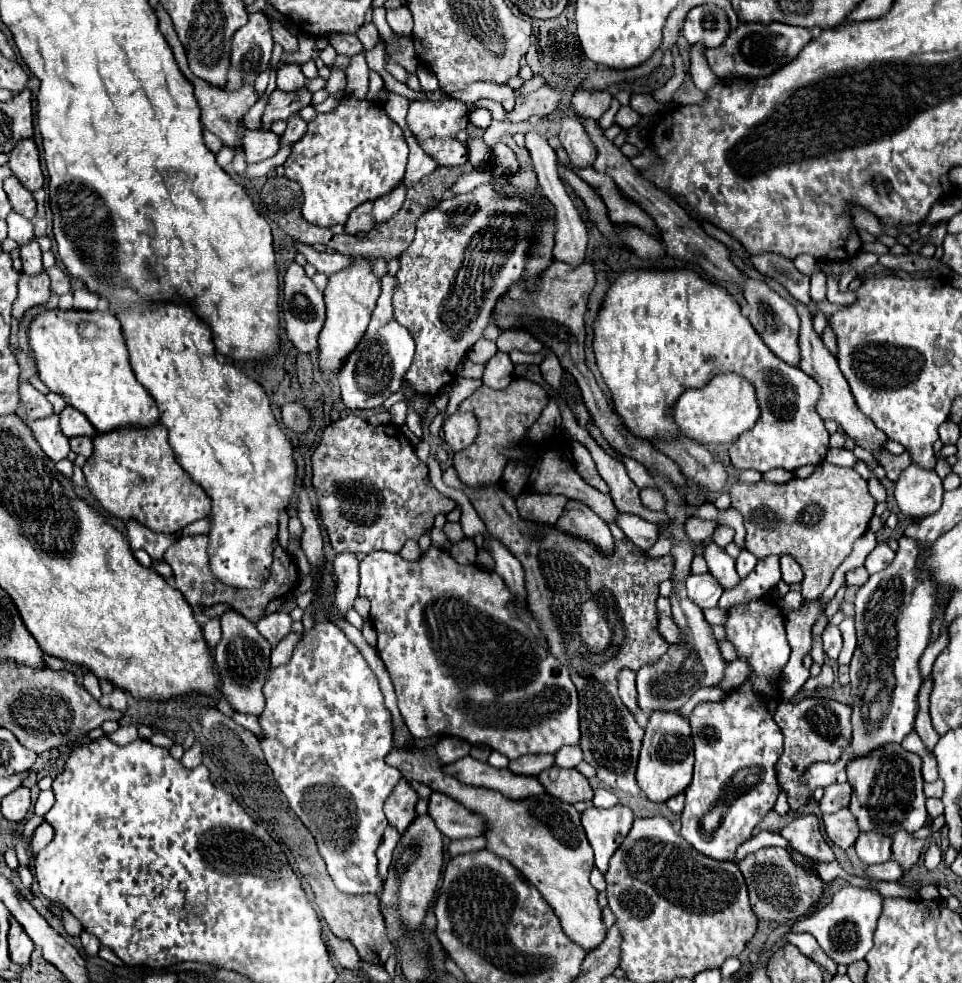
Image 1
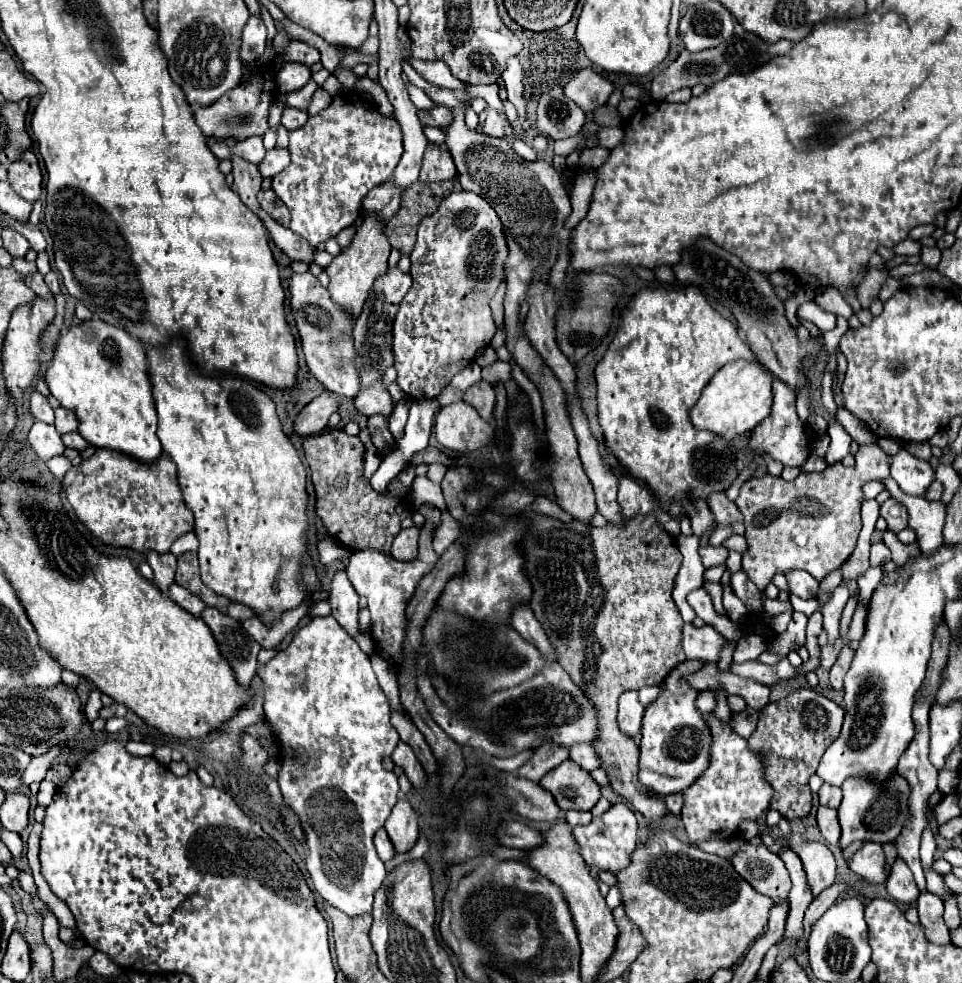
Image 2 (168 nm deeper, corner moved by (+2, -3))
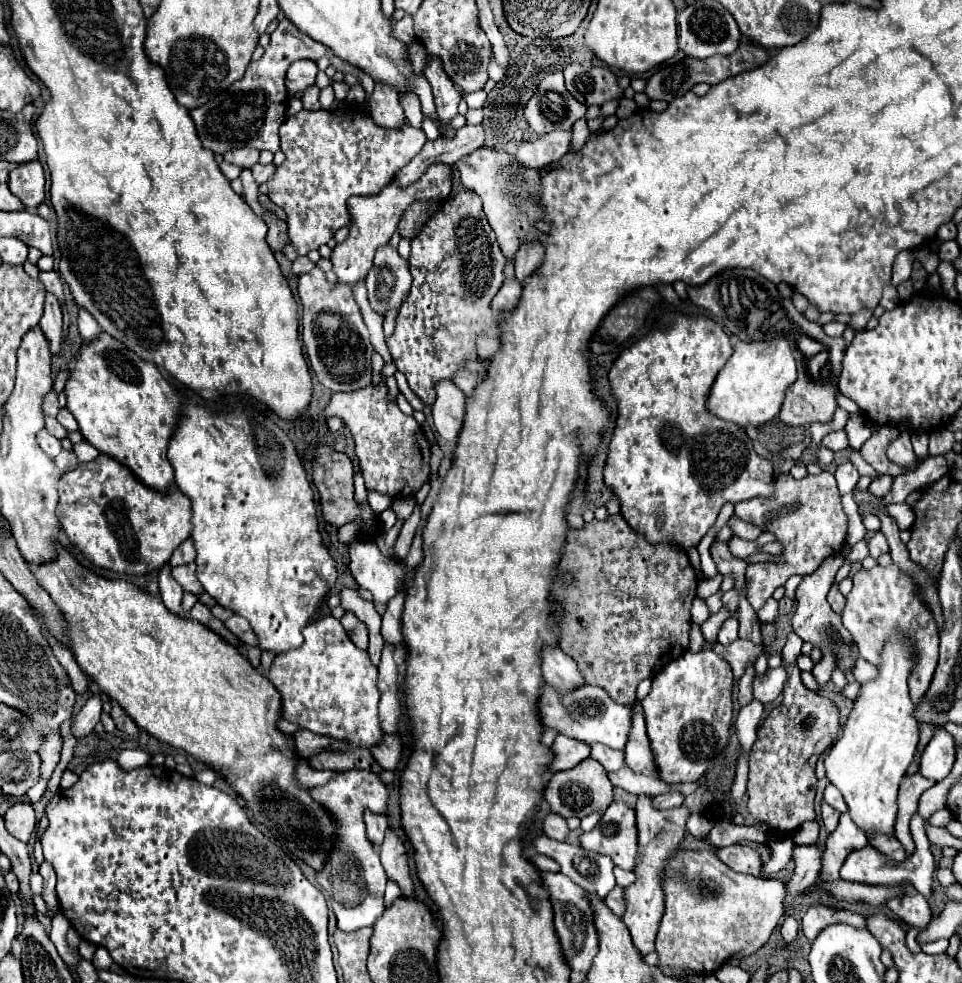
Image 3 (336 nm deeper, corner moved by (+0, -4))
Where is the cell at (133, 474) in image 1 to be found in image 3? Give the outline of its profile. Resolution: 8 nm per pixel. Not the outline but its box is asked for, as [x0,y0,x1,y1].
[59,454,191,576]

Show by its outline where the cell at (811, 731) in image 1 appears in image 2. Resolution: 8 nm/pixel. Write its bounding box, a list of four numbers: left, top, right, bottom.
[749,689,845,819]

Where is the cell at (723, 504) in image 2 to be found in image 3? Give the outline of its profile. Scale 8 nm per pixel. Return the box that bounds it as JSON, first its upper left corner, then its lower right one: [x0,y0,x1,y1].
[729,518,763,542]

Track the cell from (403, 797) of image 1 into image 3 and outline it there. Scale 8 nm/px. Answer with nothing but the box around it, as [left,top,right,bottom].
[379,828,413,898]

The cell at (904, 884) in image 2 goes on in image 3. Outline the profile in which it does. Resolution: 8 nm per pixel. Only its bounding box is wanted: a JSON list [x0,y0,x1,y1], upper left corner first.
[887,886,933,928]

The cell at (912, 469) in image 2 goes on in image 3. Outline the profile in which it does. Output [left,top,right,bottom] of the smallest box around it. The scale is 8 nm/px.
[887,432,917,466]

